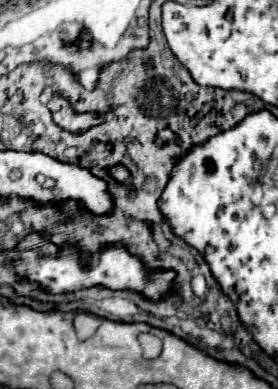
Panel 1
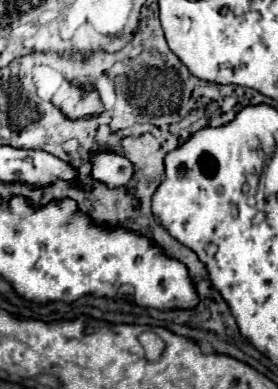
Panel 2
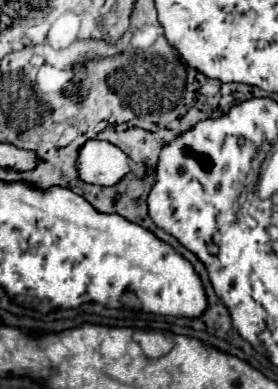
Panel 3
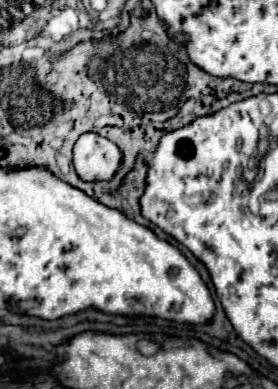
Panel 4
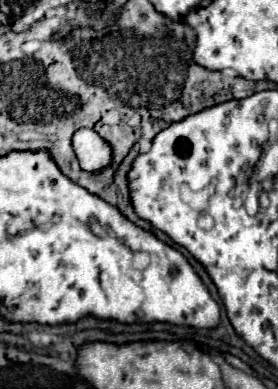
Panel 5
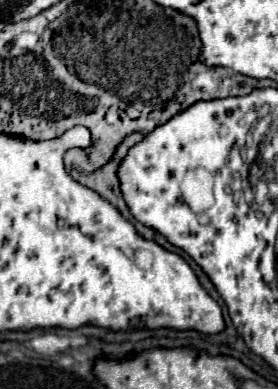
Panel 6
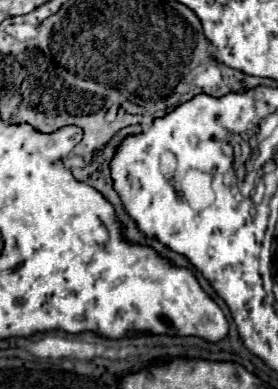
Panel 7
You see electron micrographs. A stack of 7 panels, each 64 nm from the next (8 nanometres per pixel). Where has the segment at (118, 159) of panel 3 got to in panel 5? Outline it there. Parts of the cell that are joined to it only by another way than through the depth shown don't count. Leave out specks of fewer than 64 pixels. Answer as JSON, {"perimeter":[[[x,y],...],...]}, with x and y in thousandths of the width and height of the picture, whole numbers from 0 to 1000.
{"perimeter":[[[291,329],[266,344],[259,365],[266,365],[266,370],[273,370],[273,365],[295,365],[295,370],[273,370],[273,375],[266,375],[266,391],[273,391],[281,416],[288,416],[288,432],[295,432],[302,442],[353,447],[353,442],[367,442],[374,432],[388,432],[388,427],[403,422],[410,391],[403,391],[403,380],[396,380],[396,370],[388,370],[381,360],[353,365],[353,360],[367,355],[353,339],[324,344],[331,360],[309,355],[309,344],[324,344],[317,329]]]}

